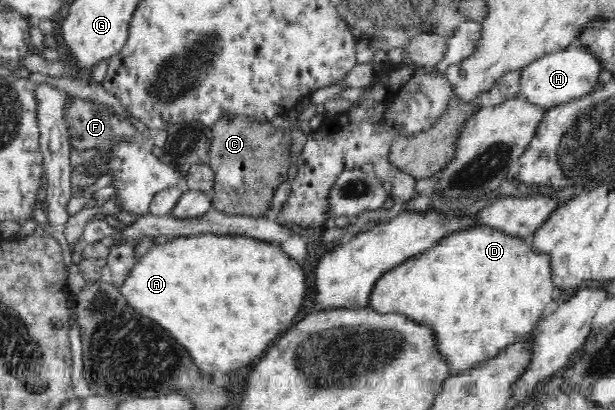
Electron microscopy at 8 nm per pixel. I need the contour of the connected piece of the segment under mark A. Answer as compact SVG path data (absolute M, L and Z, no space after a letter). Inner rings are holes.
M198 233L154 244L134 264L130 276L119 285L122 295L135 311L162 324L162 328L166 328L190 351L193 360L203 373L209 375L210 381L220 387L228 384L226 373L246 368L252 362L258 363L268 346L296 324L310 290L306 270L284 252L280 243L257 239L248 233Z

